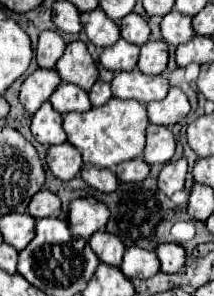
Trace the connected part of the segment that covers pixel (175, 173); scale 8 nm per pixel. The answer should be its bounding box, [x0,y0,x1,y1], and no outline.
[159,157,187,197]

